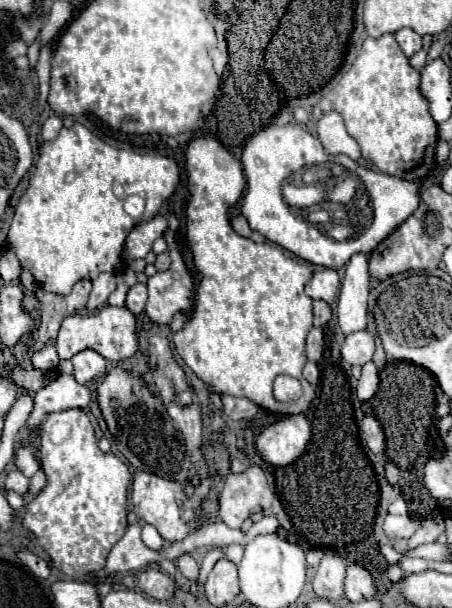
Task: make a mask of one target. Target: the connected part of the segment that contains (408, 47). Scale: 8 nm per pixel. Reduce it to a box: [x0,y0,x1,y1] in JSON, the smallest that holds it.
[395,29,421,57]

